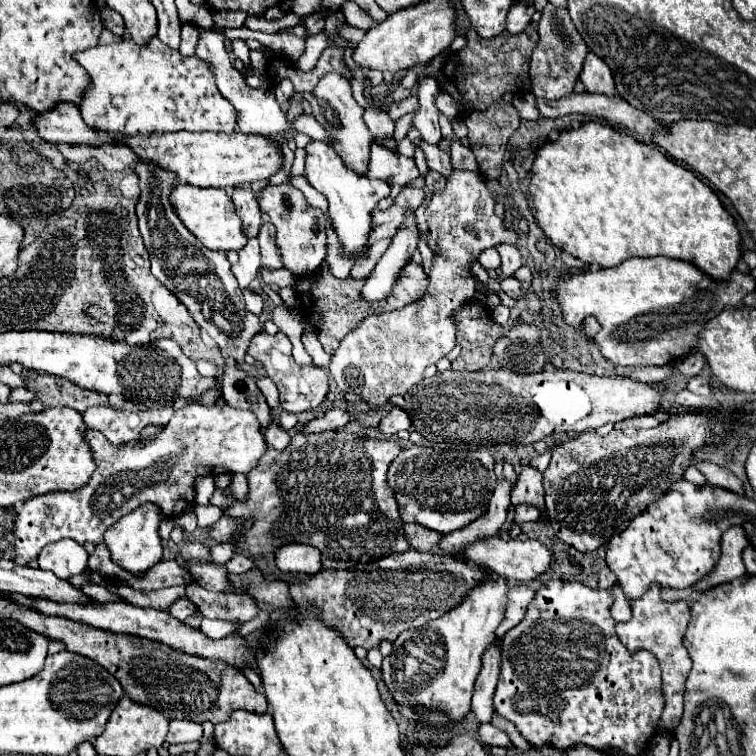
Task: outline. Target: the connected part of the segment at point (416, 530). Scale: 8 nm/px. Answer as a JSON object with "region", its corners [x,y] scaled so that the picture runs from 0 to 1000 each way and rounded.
{"region":[[[534,693],[534,709],[542,717],[542,722],[556,730],[574,730],[579,712],[585,712],[585,706],[574,701],[563,701],[561,696],[553,693]]]}

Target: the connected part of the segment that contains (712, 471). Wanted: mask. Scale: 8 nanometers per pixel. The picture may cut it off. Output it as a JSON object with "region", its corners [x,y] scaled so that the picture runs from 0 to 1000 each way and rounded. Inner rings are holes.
{"region":[[[929,611],[923,614],[923,622],[934,630],[937,640],[944,640],[944,643],[952,643],[952,646],[960,646],[960,648],[968,648],[974,653],[981,653],[981,638],[976,632],[968,630],[968,624],[963,624],[960,619],[952,619],[942,611]]]}

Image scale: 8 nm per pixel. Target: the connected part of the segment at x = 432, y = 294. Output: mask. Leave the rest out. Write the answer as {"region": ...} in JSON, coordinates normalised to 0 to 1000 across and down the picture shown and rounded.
{"region":[[[598,225],[587,251],[574,257],[566,270],[563,294],[582,333],[571,344],[563,392],[532,410],[481,421],[452,447],[434,484],[444,511],[452,519],[476,524],[489,542],[511,537],[513,526],[521,521],[537,521],[542,511],[550,511],[561,500],[558,492],[563,484],[577,481],[601,460],[603,442],[595,418],[601,407],[624,397],[630,389],[624,347],[635,333],[653,328],[661,320],[683,323],[680,307],[667,304],[661,288],[653,283],[653,262],[638,235],[616,225]]]}

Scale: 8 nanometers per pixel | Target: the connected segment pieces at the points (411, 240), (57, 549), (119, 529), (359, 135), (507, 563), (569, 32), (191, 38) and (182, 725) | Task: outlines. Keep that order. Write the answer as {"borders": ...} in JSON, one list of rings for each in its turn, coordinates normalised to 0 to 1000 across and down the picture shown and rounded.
{"borders":[[[[550,299],[546,300],[529,302],[519,315],[508,339],[503,340],[497,354],[492,357],[479,381],[479,392],[484,397],[505,397],[516,389],[532,352],[545,341],[548,331],[553,327],[554,306]]],[[[79,714],[63,720],[50,735],[50,749],[56,754],[71,757],[77,765],[90,767],[108,759],[116,749],[116,730],[98,714]]],[[[185,669],[167,685],[159,685],[156,696],[148,696],[146,701],[140,701],[140,712],[138,712],[138,720],[146,730],[148,743],[177,762],[190,759],[204,746],[209,746],[214,738],[214,714],[209,709],[212,690],[214,688],[209,685],[209,675],[204,675],[204,669]]],[[[437,95],[437,98],[431,98],[429,103],[421,106],[421,111],[415,114],[413,124],[415,124],[413,151],[442,180],[444,188],[439,190],[439,196],[447,198],[447,204],[455,209],[455,214],[458,214],[458,220],[463,220],[463,225],[468,225],[474,230],[481,230],[484,228],[484,209],[489,204],[489,188],[495,185],[495,180],[489,177],[489,172],[484,169],[484,164],[479,159],[479,148],[481,146],[468,132],[463,108],[452,98]]],[[[656,709],[643,712],[638,717],[627,717],[627,722],[616,722],[616,741],[624,741],[632,749],[646,749],[656,759],[669,762],[685,770],[704,770],[714,765],[730,746],[730,730],[712,714],[661,714]]],[[[725,3],[717,13],[717,24],[712,29],[712,48],[714,48],[714,53],[712,53],[712,61],[706,63],[704,79],[701,79],[704,124],[709,130],[741,132],[759,119],[759,111],[770,93],[778,63],[770,56],[770,48],[765,45],[762,34],[757,32],[751,11],[733,8],[730,3]]],[[[241,32],[241,56],[238,56],[238,69],[246,71],[246,74],[254,74],[257,71],[257,63],[262,58],[262,50],[265,50],[265,42],[262,42],[262,34],[259,32]]],[[[228,951],[224,954],[222,984],[243,984],[243,981],[257,981],[267,976],[267,960],[259,955],[246,955],[246,952]]]]}

